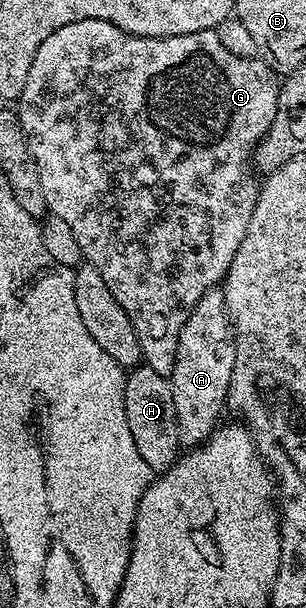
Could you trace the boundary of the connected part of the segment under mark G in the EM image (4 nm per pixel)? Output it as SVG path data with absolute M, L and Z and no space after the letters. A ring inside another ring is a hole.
M83 18L50 32L50 36L38 44L38 52L34 52L34 64L30 64L30 72L26 72L26 84L18 99L18 113L22 120L22 132L26 132L26 140L30 144L30 156L34 156L34 164L38 164L38 176L42 176L46 204L51 214L66 220L68 227L74 231L74 240L78 240L83 261L98 268L102 280L106 280L106 288L110 288L114 300L118 300L126 316L130 316L130 324L134 324L134 336L138 336L138 348L142 348L143 365L154 368L158 376L171 379L174 360L178 356L178 336L182 332L182 324L186 324L198 300L202 300L208 290L217 289L223 283L234 260L234 252L238 252L238 244L242 244L246 228L250 228L250 216L254 216L260 195L252 154L274 120L279 91L278 75L271 66L265 64L263 58L232 55L218 41L214 30L169 38L143 38L127 34L113 22Z

